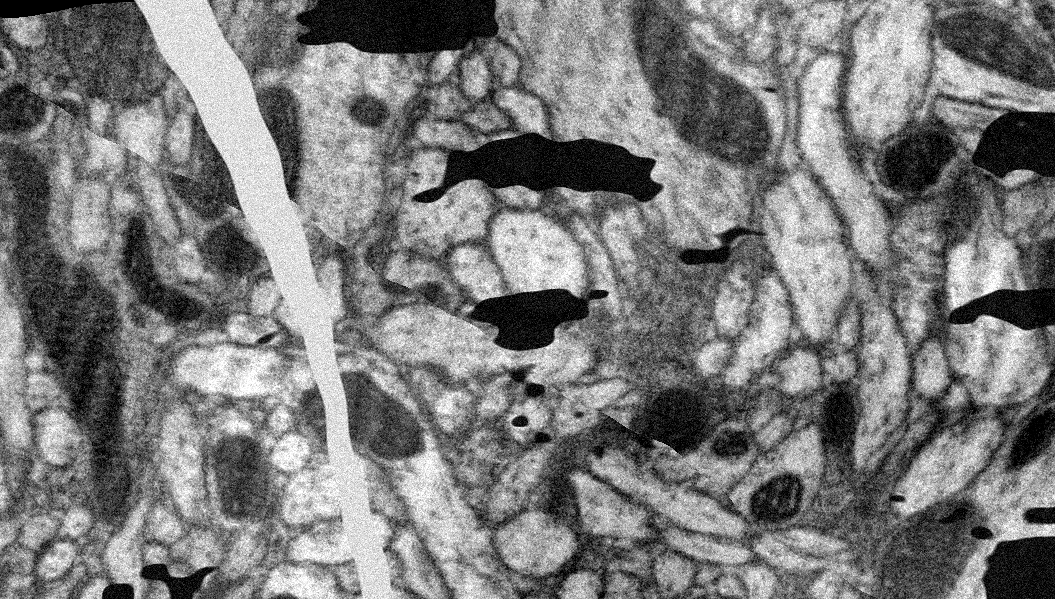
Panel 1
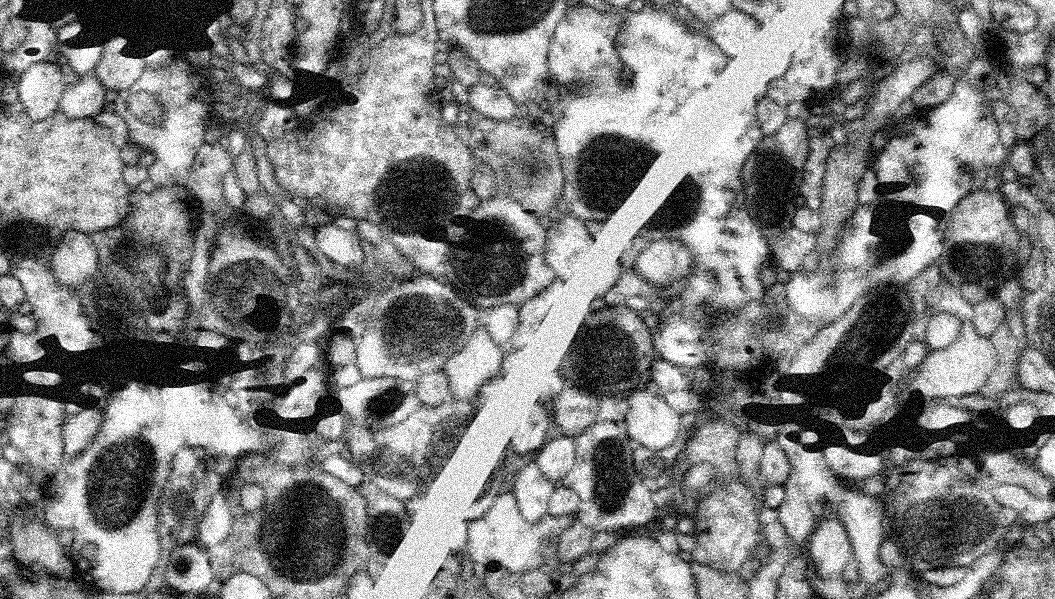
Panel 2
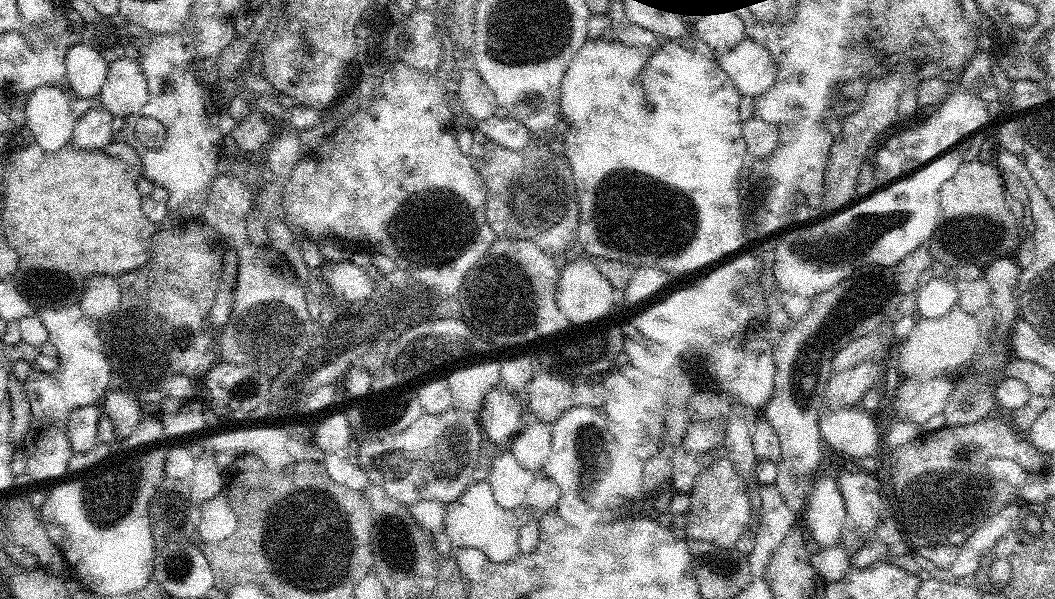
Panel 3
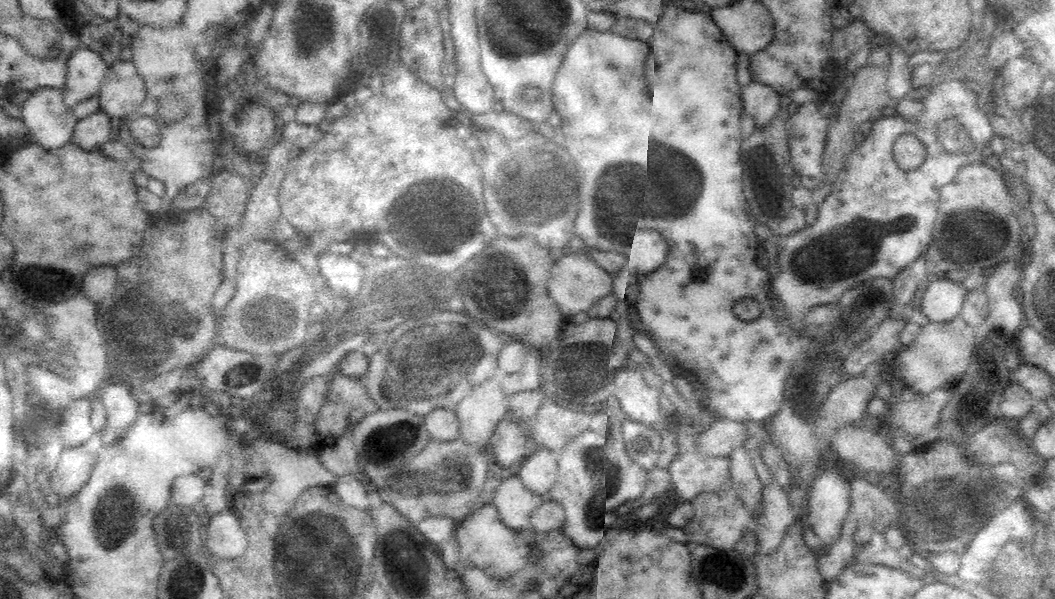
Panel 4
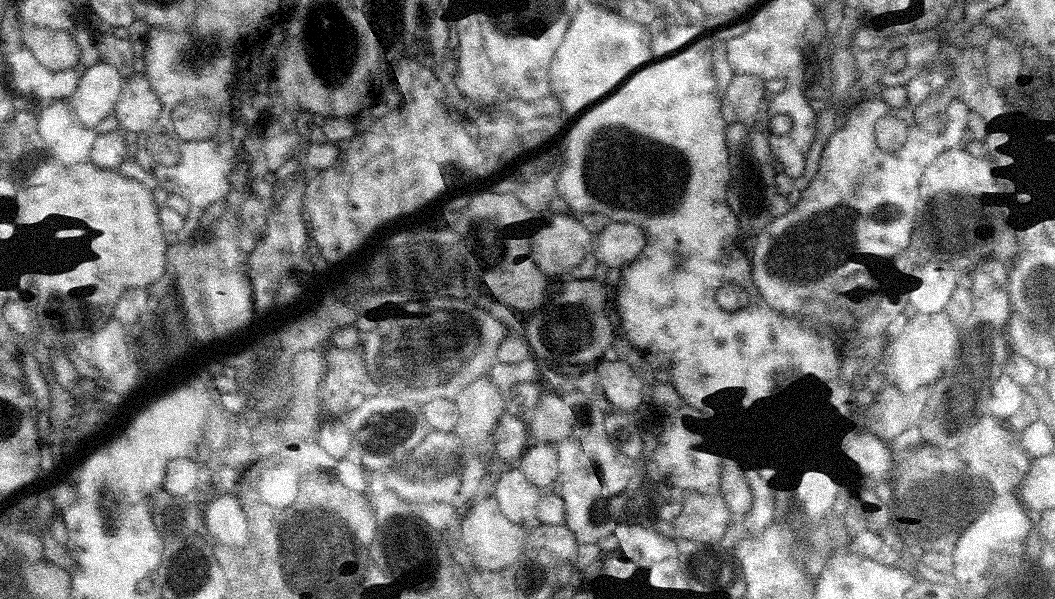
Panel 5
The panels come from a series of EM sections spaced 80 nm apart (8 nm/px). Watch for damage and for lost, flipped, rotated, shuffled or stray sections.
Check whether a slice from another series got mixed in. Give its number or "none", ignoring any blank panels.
1

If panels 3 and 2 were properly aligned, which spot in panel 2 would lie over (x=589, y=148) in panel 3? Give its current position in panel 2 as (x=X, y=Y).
(x=573, y=113)

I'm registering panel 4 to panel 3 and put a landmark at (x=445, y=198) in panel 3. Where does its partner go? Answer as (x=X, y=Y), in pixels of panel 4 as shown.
(x=442, y=190)

